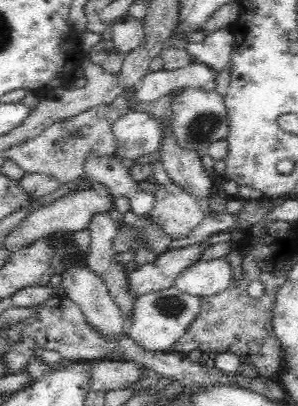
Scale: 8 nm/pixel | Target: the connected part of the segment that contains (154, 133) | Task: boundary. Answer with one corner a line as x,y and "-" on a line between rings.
129,110
112,124
112,133
116,137
114,154
120,159
136,160
139,156
157,152
166,131
162,119
156,119
146,111

